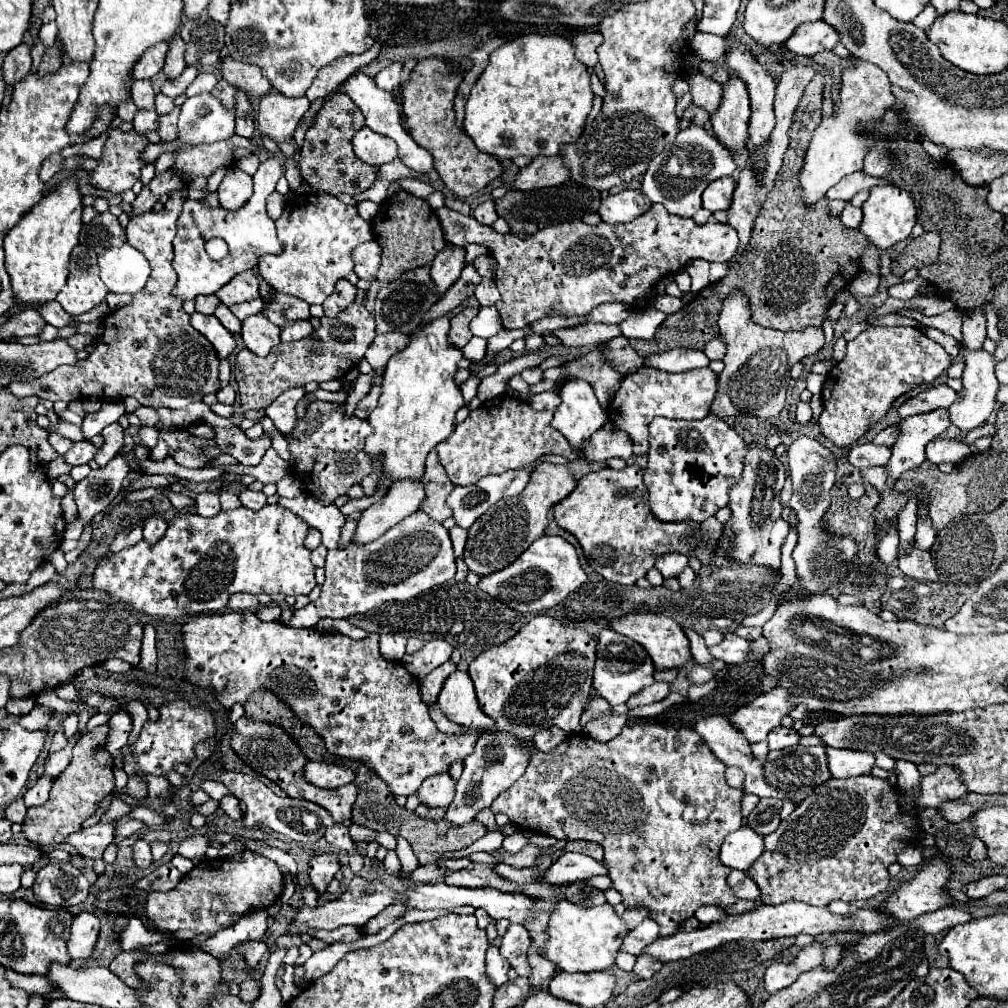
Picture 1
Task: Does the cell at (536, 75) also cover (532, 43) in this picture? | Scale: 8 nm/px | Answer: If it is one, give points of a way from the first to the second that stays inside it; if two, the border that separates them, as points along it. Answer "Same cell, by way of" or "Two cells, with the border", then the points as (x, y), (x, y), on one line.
Same cell, by way of (536, 59)

